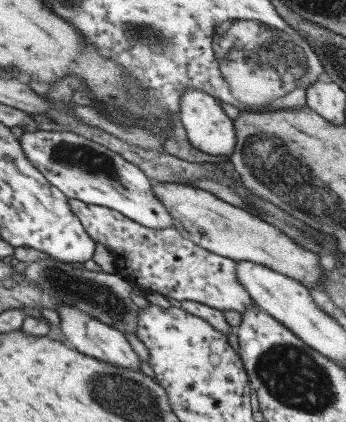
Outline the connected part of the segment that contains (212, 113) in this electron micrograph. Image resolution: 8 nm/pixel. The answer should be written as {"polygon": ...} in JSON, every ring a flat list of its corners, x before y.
{"polygon":[[186,88,182,94,180,94,180,107,179,120,182,123,186,138,196,150,204,152,204,154,210,154,210,156,224,156,229,158,234,150,234,144,236,144,236,133,234,133,234,125,232,125,232,119,230,119,224,110,218,105,215,98,212,98,210,94,202,92,202,90,194,90,194,88]]}

